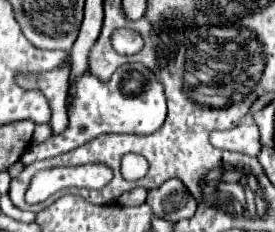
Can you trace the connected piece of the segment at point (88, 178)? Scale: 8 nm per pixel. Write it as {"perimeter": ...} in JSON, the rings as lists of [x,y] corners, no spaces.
{"perimeter":[[[104,163],[76,165],[76,167],[52,167],[38,171],[26,191],[28,203],[42,203],[50,195],[68,187],[86,187],[102,189],[112,179],[112,169]]]}

